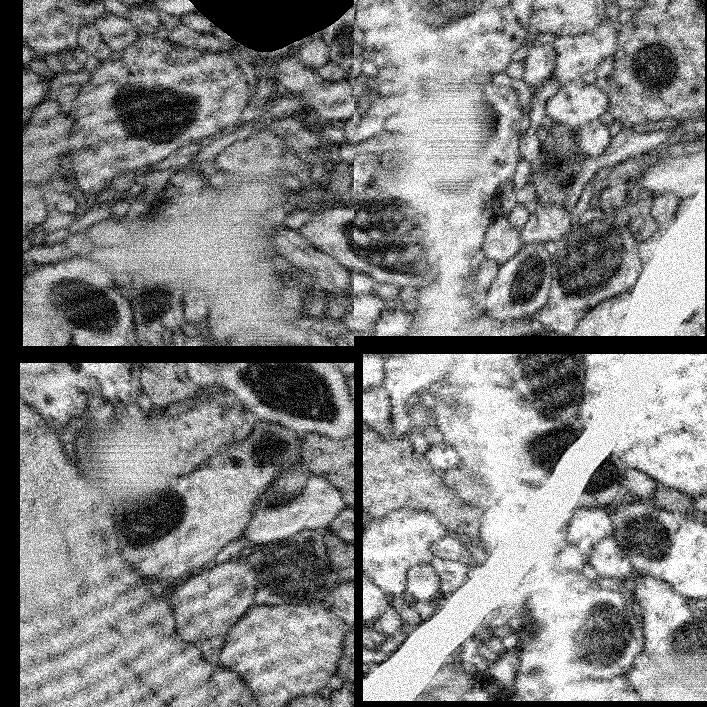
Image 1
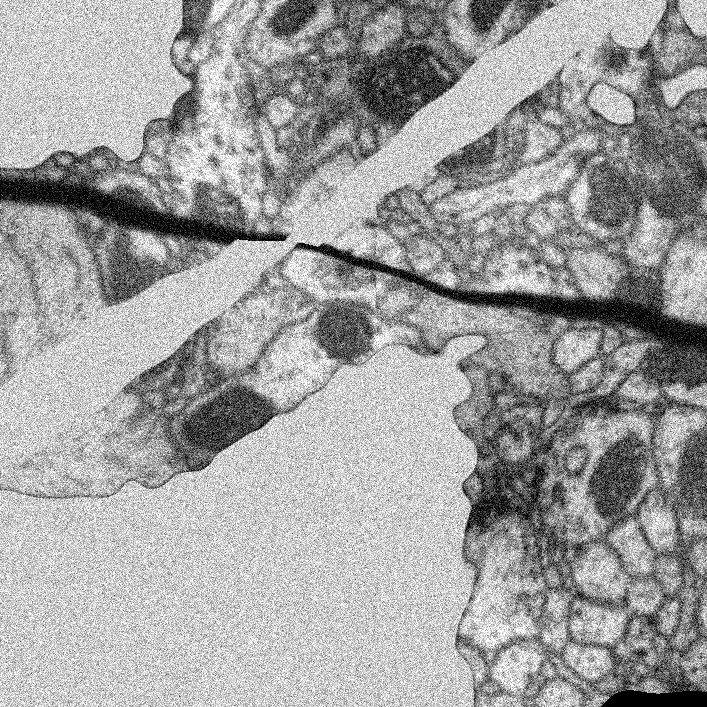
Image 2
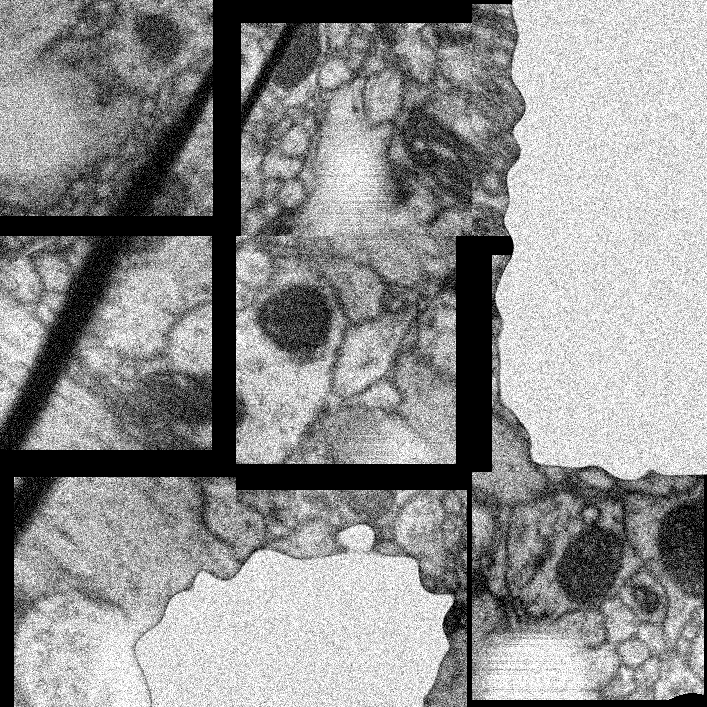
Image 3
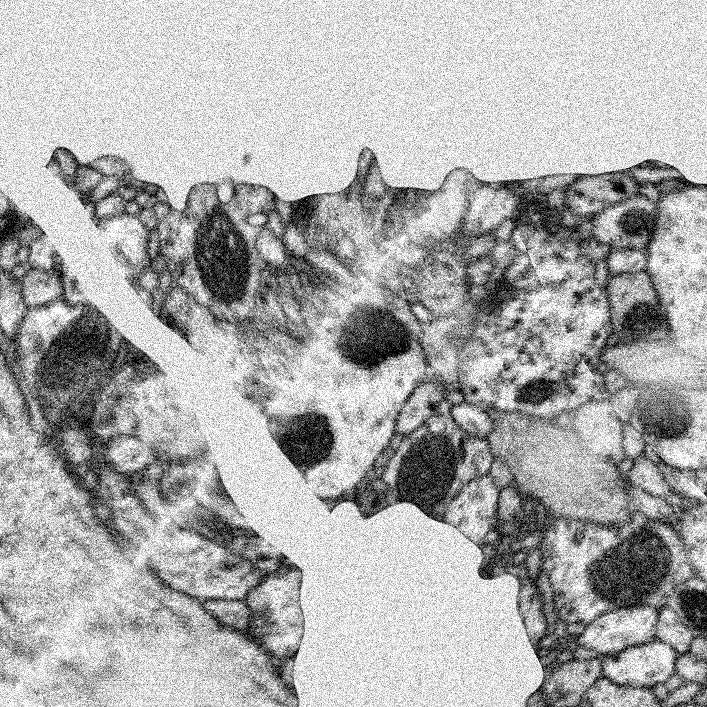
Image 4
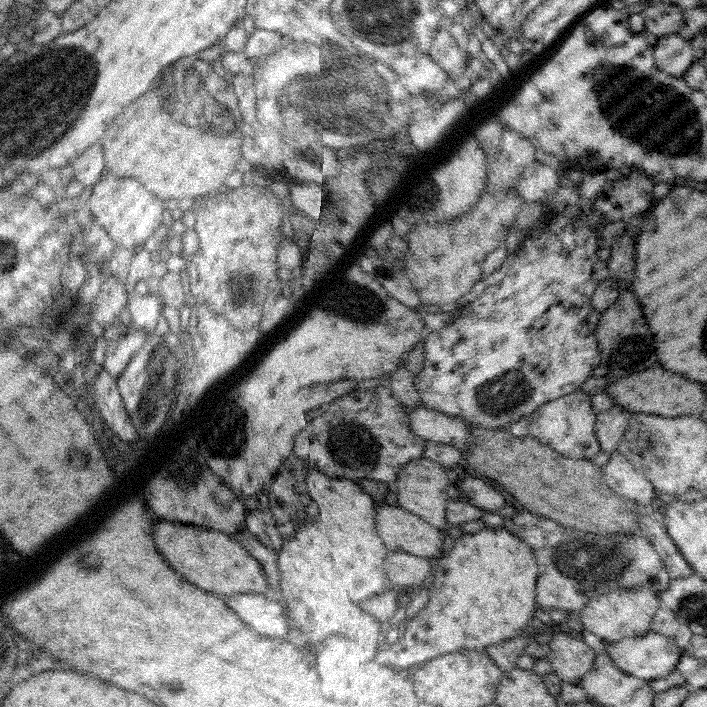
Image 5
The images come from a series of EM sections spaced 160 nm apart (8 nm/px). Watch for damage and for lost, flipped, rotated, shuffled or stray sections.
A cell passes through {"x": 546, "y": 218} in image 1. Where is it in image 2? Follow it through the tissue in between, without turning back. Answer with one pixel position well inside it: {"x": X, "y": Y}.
{"x": 465, "y": 206}

